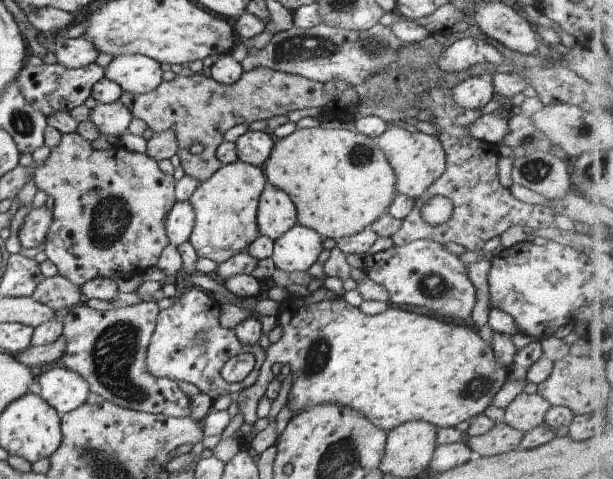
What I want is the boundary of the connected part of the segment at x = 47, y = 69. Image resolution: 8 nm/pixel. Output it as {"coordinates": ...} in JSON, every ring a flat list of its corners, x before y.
{"coordinates":[[98,62,87,66,68,69,62,64,42,64,22,67,17,82,21,87,23,98,46,117,56,112,70,112,74,107,82,105,91,96,94,85,105,77,105,68]]}

